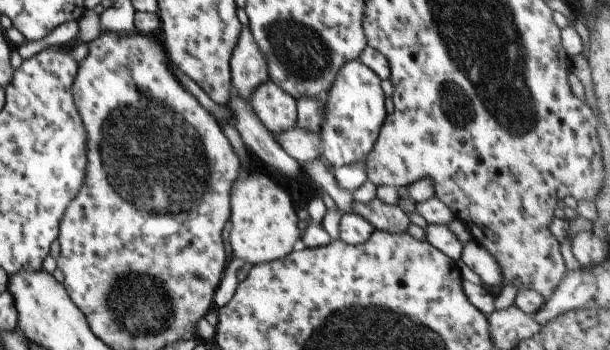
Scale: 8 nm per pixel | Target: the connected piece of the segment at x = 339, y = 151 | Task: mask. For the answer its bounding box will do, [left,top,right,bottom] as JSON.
[320,58,387,169]

